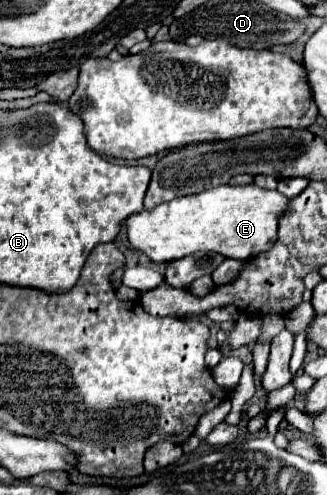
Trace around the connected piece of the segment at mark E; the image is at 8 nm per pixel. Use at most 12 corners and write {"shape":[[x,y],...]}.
{"shape":[[218,185],[126,219],[154,263],[248,261],[276,243],[288,197]]}

